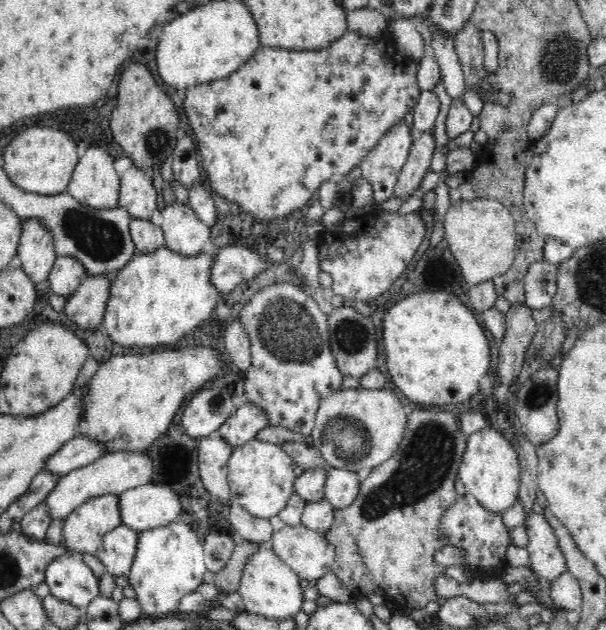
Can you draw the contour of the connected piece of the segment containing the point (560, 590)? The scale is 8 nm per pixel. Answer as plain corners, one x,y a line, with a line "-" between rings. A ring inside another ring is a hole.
566,570
550,583
549,596
553,605
562,611
579,610
582,605
582,588
579,581

